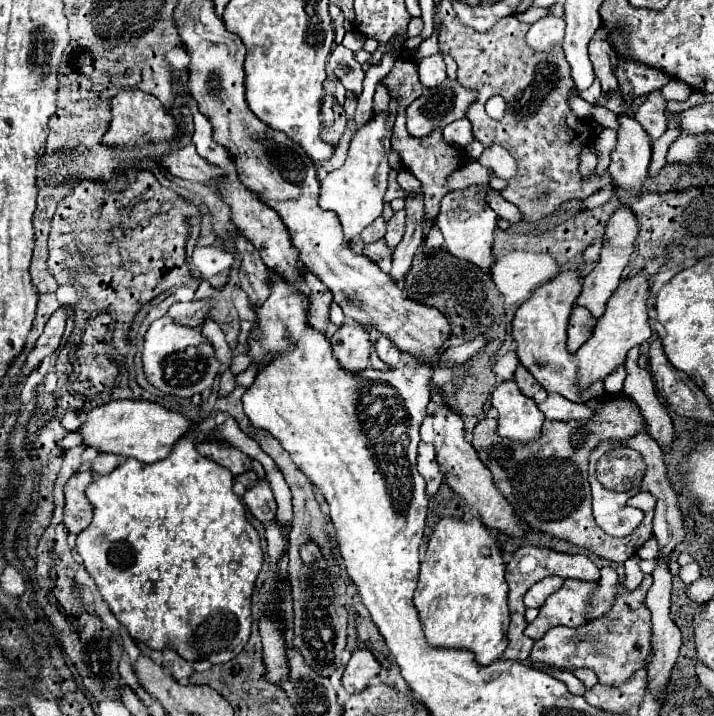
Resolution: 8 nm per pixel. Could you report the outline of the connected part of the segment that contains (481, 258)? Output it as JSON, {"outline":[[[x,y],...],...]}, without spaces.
{"outline":[[[490,184],[452,190],[442,198],[440,214],[436,218],[436,224],[446,238],[448,252],[480,266],[486,272],[490,272],[490,250],[492,250],[492,232],[494,232],[494,210],[486,202],[488,192],[492,192]]]}

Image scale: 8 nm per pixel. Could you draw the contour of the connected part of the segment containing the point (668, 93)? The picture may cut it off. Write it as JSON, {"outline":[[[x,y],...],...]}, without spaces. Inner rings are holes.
{"outline":[[[671,79],[668,84],[661,88],[661,93],[667,101],[686,101],[692,93],[692,89],[682,81]]]}

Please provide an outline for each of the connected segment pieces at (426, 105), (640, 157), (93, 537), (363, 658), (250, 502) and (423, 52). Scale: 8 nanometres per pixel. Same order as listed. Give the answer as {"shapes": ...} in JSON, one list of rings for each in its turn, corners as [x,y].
{"shapes":[[[[444,80],[442,86],[428,88],[406,108],[406,128],[410,136],[422,138],[430,132],[464,118],[474,92],[460,88],[456,80]]],[[[620,114],[618,146],[612,152],[612,162],[608,168],[612,184],[634,196],[640,196],[648,174],[650,152],[650,140],[644,136],[642,126],[634,118]]],[[[212,392],[210,398],[204,398],[204,402],[200,406],[200,410],[204,412],[204,418],[198,422],[198,428],[194,428],[186,436],[182,436],[172,446],[172,452],[164,460],[158,460],[154,464],[144,464],[144,462],[138,462],[138,460],[130,458],[124,464],[120,464],[116,470],[112,470],[110,474],[98,478],[96,482],[92,482],[86,488],[86,498],[90,500],[90,504],[94,508],[94,520],[92,520],[92,524],[86,530],[82,530],[78,534],[78,538],[76,538],[76,552],[82,558],[82,564],[84,564],[86,572],[94,580],[102,600],[108,604],[110,612],[118,618],[118,622],[128,630],[128,634],[136,642],[144,642],[152,650],[162,650],[166,646],[172,646],[182,658],[188,658],[188,660],[202,660],[202,658],[206,658],[212,664],[220,664],[220,662],[228,662],[230,658],[234,658],[244,648],[244,644],[248,642],[250,626],[252,626],[250,596],[252,596],[252,590],[254,590],[256,576],[258,576],[258,572],[262,568],[262,548],[260,548],[258,532],[254,530],[254,526],[246,518],[246,510],[244,510],[242,500],[232,490],[232,484],[234,484],[232,472],[224,470],[222,466],[216,466],[216,462],[212,462],[212,460],[208,460],[208,458],[204,458],[204,456],[200,456],[196,452],[194,438],[200,438],[202,434],[208,434],[210,426],[218,424],[218,420],[210,418],[214,394],[216,392]]],[[[354,650],[350,662],[344,668],[342,686],[346,688],[346,692],[356,694],[356,692],[364,690],[370,684],[370,680],[378,676],[378,672],[380,672],[380,664],[372,656],[372,652]]],[[[266,478],[256,480],[250,488],[246,488],[244,492],[244,502],[250,508],[252,516],[258,518],[262,524],[268,522],[268,518],[276,512],[276,502],[274,502],[274,494],[270,490],[270,484]]],[[[435,27],[435,30],[431,35],[431,37],[423,41],[418,47],[418,50],[414,54],[415,61],[420,61],[424,57],[440,52],[437,37],[438,37],[438,28]]]]}

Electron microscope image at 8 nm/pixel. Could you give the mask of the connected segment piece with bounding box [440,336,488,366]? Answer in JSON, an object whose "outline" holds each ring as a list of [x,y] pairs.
{"outline":[[[478,336],[476,340],[472,340],[472,342],[464,342],[464,344],[460,344],[460,346],[450,346],[450,348],[446,348],[446,354],[444,354],[444,358],[442,358],[442,364],[440,366],[452,366],[452,364],[464,364],[468,358],[472,358],[480,348],[484,348],[486,346],[486,338],[484,336]]]}

